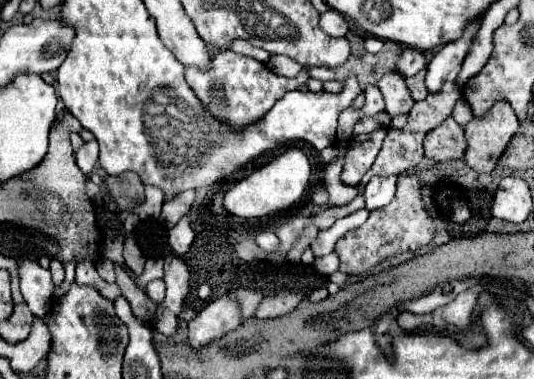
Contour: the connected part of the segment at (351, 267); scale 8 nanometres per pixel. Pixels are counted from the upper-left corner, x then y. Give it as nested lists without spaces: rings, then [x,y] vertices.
[[[410,174],[398,176],[398,190],[394,200],[378,210],[370,212],[370,218],[356,230],[348,232],[336,244],[336,252],[340,256],[340,270],[346,274],[362,274],[376,266],[378,262],[406,250],[418,250],[420,246],[428,244],[434,238],[434,224],[428,216],[426,208],[420,200],[420,186],[422,180]]]

